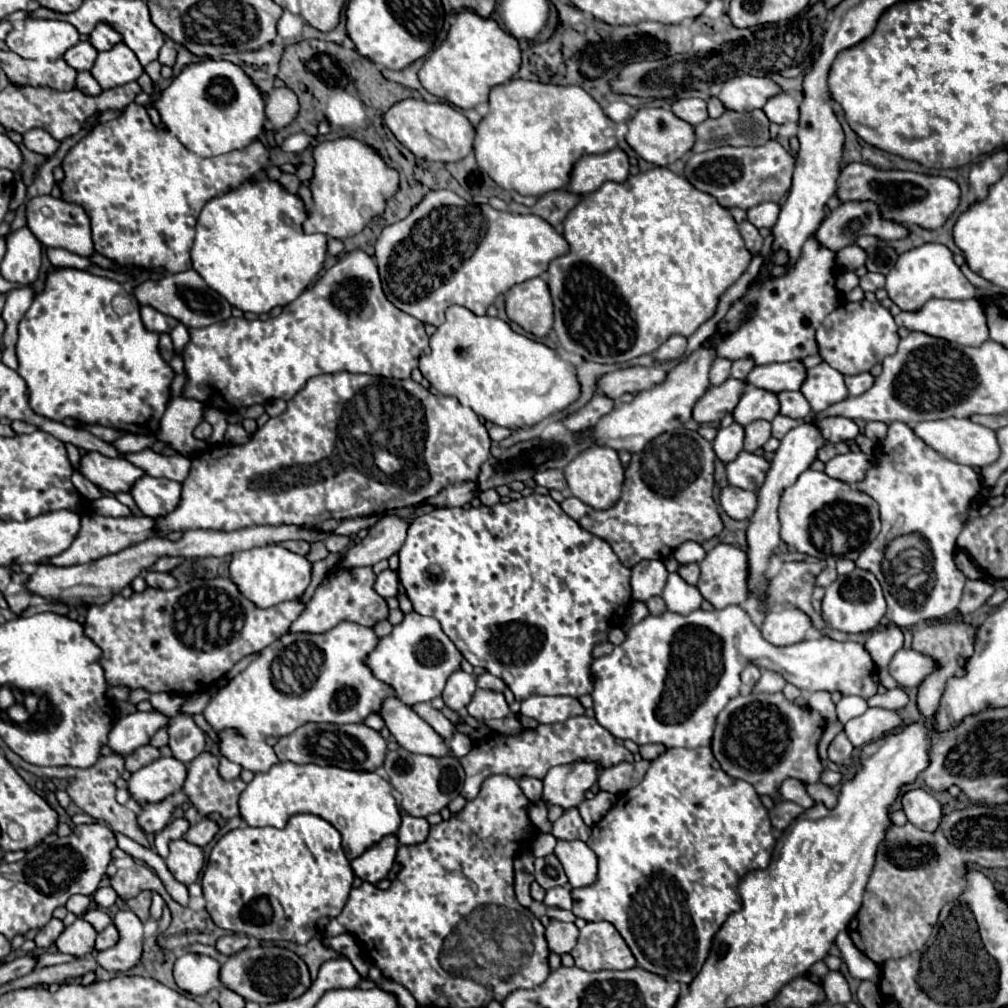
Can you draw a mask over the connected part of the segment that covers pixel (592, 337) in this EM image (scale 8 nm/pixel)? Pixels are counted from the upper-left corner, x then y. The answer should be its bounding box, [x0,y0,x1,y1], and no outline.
[547,167,751,363]

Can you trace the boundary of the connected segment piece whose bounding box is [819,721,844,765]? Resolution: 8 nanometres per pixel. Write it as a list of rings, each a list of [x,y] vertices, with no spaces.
[[[839,721],[825,726],[821,741],[819,741],[819,755],[821,755],[821,761],[825,761],[825,765],[827,765],[827,747],[829,747],[829,743],[833,741],[835,733],[840,733],[843,729],[844,726]]]

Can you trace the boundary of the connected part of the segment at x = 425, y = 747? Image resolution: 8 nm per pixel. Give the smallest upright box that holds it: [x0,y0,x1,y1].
[381,697,453,757]

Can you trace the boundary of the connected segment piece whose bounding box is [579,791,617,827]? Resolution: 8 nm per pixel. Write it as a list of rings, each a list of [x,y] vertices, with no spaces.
[[[597,791],[591,799],[585,799],[579,805],[579,813],[581,813],[585,825],[593,827],[597,821],[601,821],[601,817],[615,805],[615,801],[617,801],[617,797],[607,791]]]

